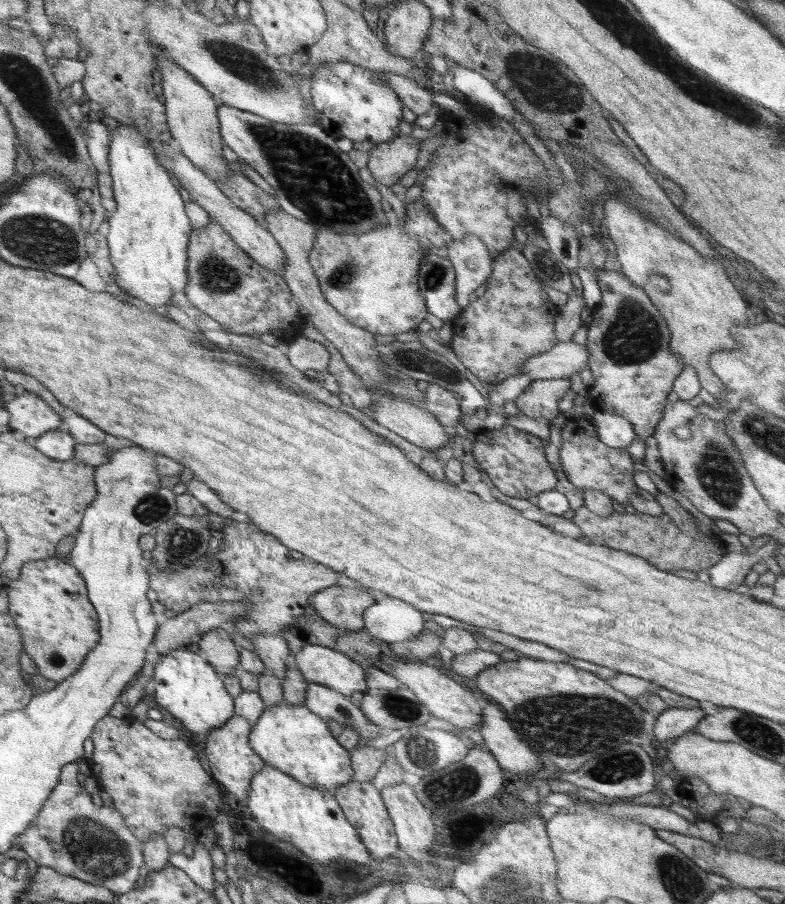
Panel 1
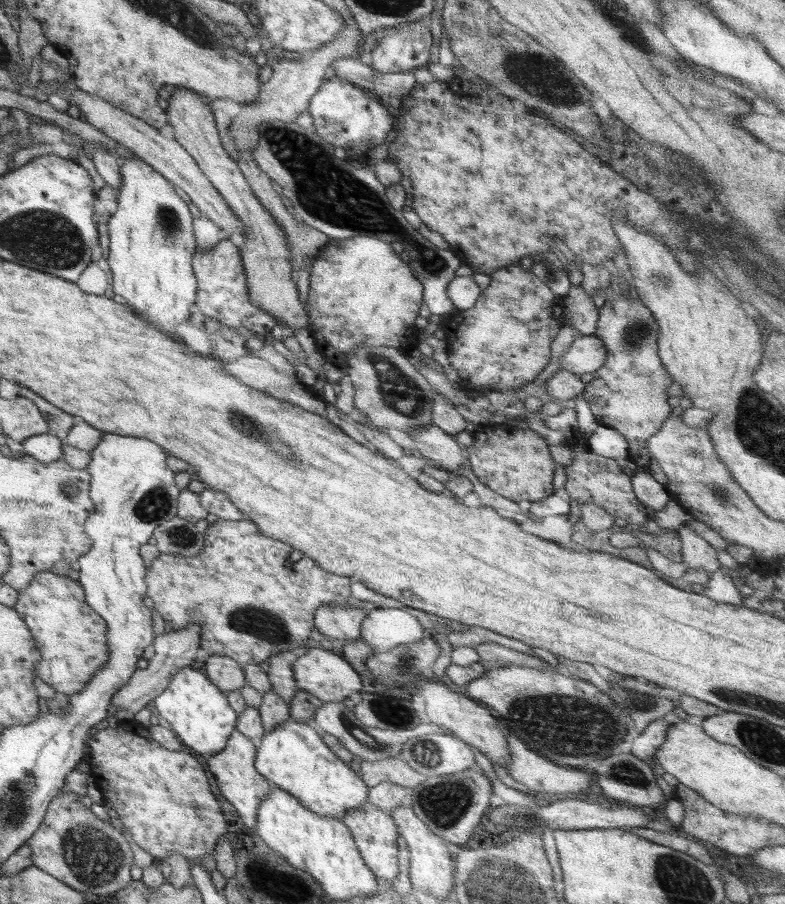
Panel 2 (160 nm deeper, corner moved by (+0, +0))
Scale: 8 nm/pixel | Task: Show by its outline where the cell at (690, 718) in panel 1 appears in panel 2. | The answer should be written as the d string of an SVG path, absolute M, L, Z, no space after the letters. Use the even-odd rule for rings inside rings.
M673 715L651 722L638 736L631 739L631 753L636 758L651 761L651 756L654 756L659 746L665 741L666 731L678 720L678 717Z

